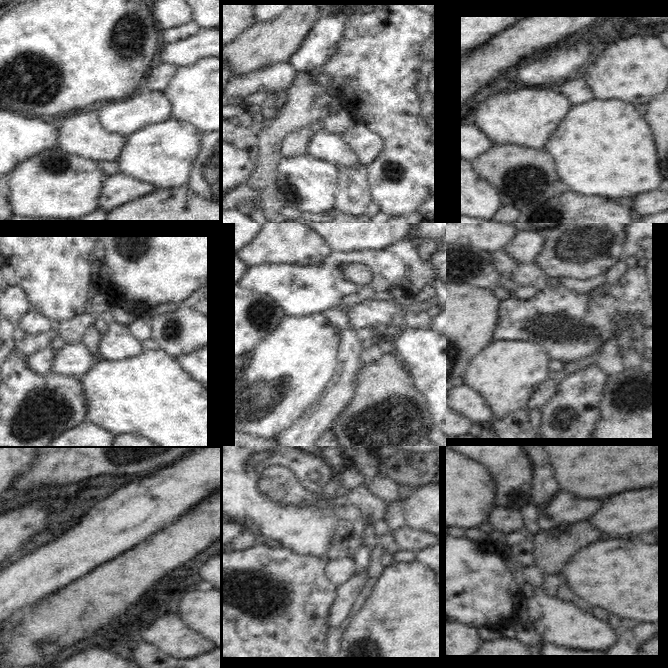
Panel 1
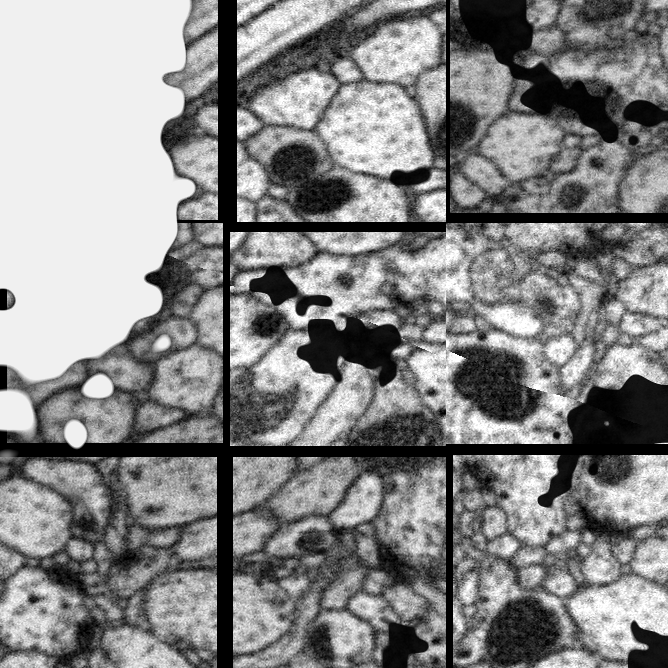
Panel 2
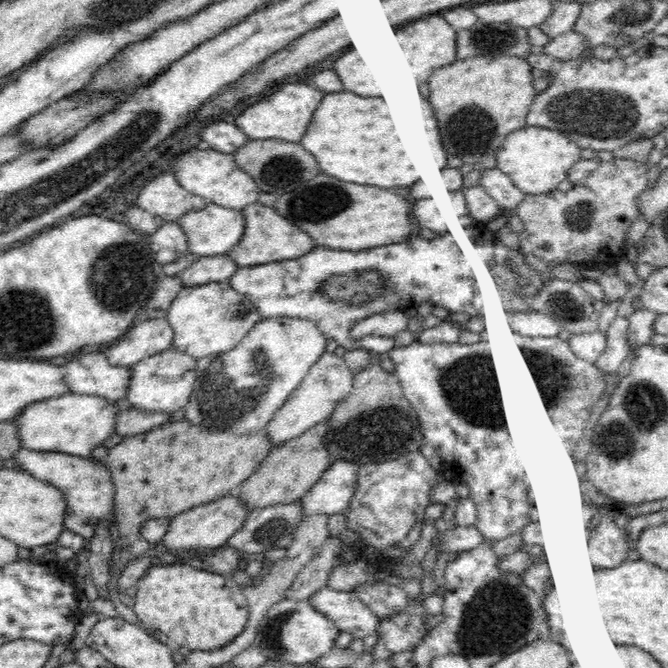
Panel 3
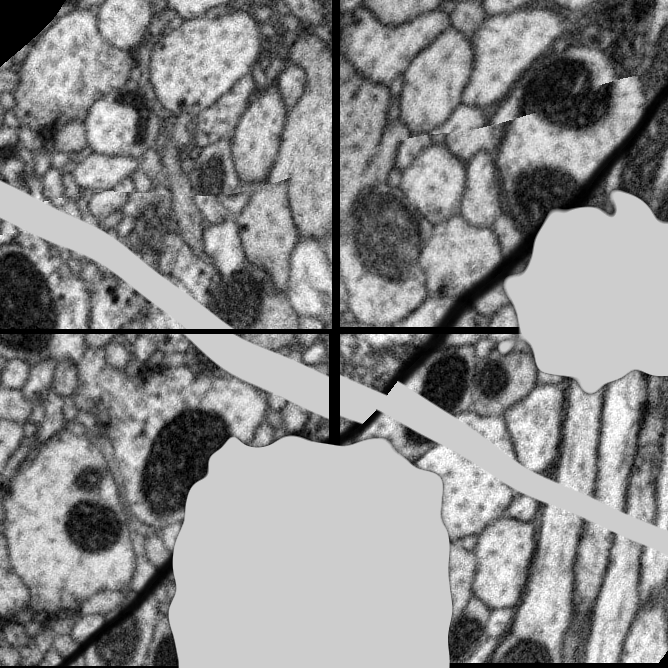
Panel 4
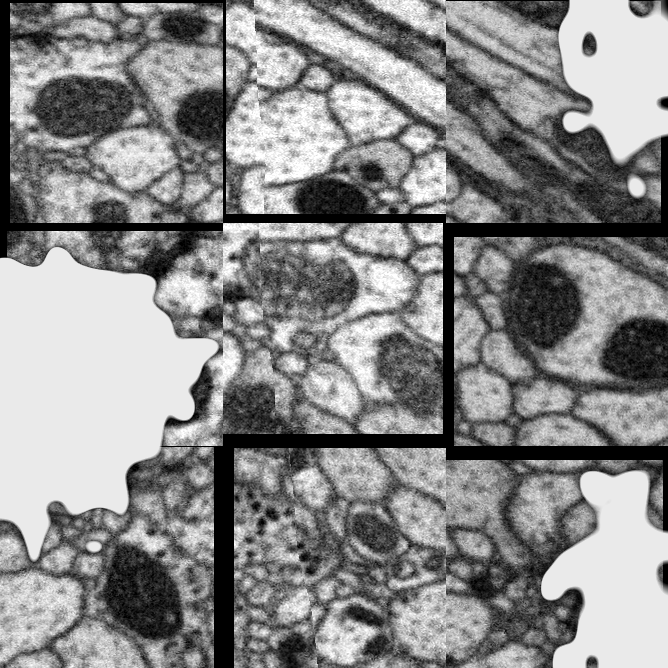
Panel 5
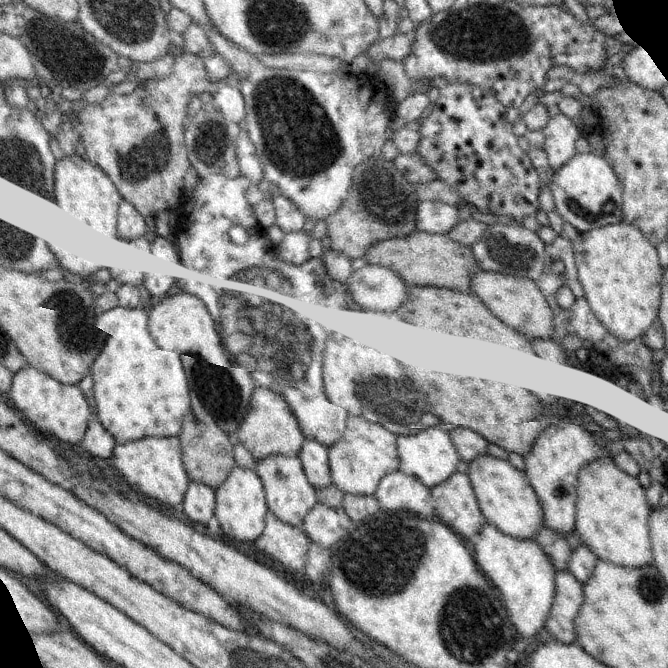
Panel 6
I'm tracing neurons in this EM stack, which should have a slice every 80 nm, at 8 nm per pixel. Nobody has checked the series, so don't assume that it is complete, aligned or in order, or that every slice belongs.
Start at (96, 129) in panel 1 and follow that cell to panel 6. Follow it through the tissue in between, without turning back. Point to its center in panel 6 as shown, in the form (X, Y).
(456, 504)

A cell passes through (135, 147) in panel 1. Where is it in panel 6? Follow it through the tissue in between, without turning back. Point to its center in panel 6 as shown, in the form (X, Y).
(430, 455)

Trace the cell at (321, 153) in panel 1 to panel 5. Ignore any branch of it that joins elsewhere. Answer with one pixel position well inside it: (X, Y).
(296, 606)

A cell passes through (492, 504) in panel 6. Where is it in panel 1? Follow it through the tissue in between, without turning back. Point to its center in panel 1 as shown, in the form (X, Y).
(54, 184)

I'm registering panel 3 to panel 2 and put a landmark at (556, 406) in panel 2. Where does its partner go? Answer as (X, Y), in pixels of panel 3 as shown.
(567, 397)

